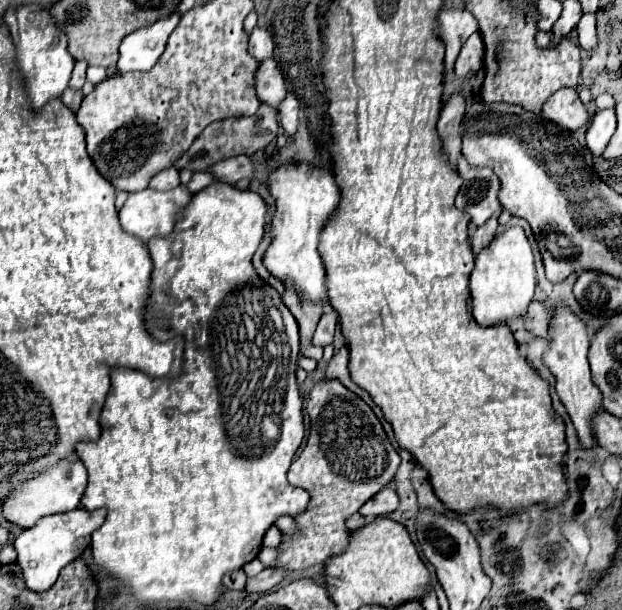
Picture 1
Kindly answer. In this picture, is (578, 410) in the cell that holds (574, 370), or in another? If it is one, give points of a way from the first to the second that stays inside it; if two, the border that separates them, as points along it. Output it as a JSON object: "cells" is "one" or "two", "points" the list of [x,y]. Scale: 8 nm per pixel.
{"cells":"one","points":[[575,390]]}

